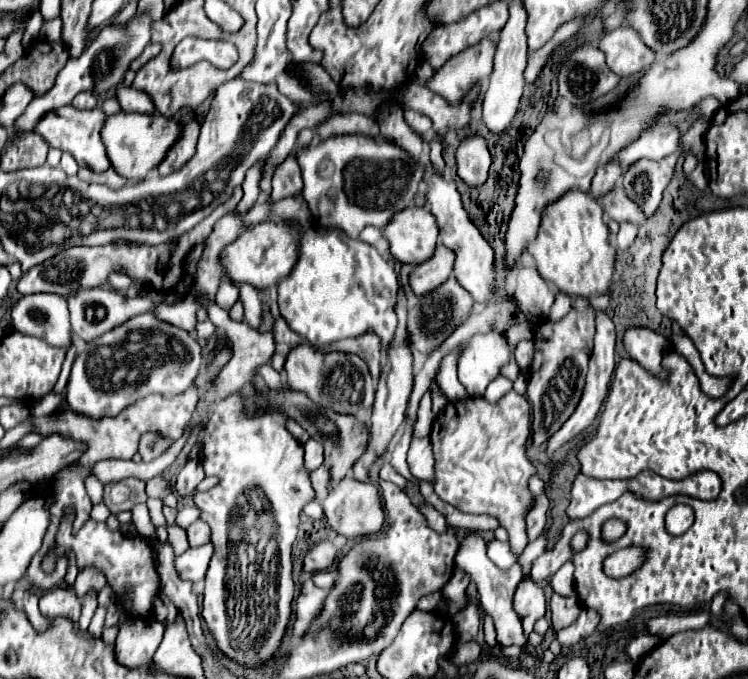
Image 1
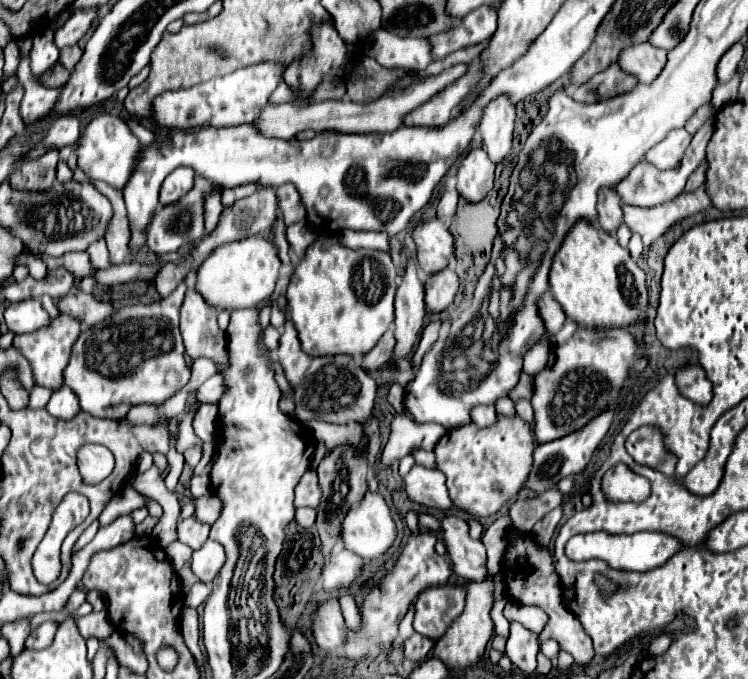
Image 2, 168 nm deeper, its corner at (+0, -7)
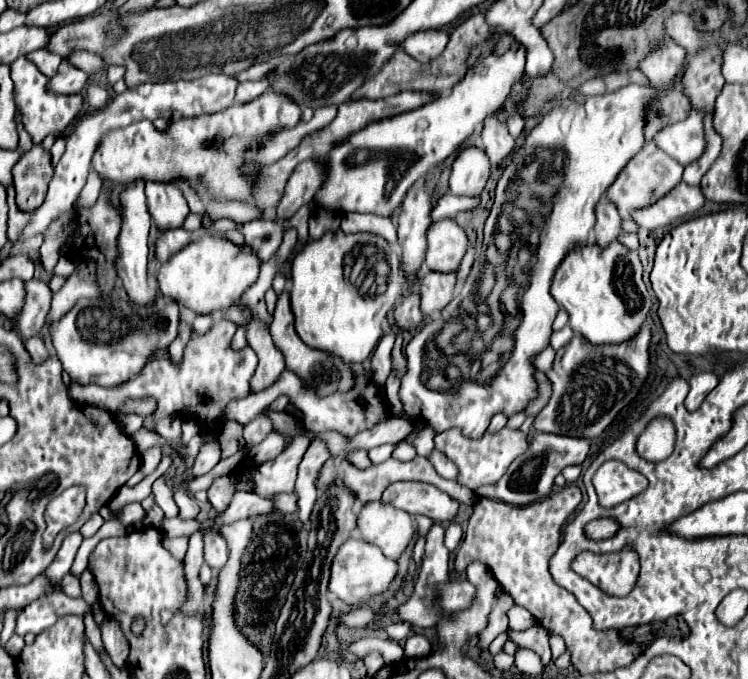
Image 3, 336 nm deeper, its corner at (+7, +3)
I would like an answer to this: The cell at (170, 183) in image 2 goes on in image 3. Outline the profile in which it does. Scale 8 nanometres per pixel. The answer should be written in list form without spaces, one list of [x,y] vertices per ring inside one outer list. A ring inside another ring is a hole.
[[[148,182],[146,184],[146,204],[152,220],[158,230],[174,230],[180,228],[188,216],[188,204],[176,184],[164,182]]]

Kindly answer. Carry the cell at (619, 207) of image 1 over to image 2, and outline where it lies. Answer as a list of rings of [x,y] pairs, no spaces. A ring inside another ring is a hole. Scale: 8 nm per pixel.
[[[699,186],[695,192],[681,192],[675,200],[653,208],[639,208],[639,206],[627,206],[627,204],[621,204],[621,208],[623,208],[623,222],[629,226],[631,232],[643,238],[645,246],[649,246],[661,234],[665,234],[665,230],[671,224],[705,210],[709,204],[711,200],[705,188]]]

